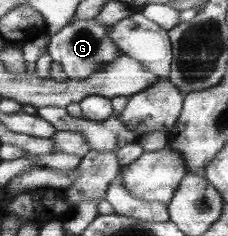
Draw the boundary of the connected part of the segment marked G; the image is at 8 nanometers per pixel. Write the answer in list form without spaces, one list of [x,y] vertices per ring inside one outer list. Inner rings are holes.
[[[79,19],[67,25],[60,32],[49,36],[47,51],[53,62],[61,64],[62,70],[73,79],[85,79],[98,72],[105,64],[123,55],[119,45],[109,38],[109,26],[94,19]]]

